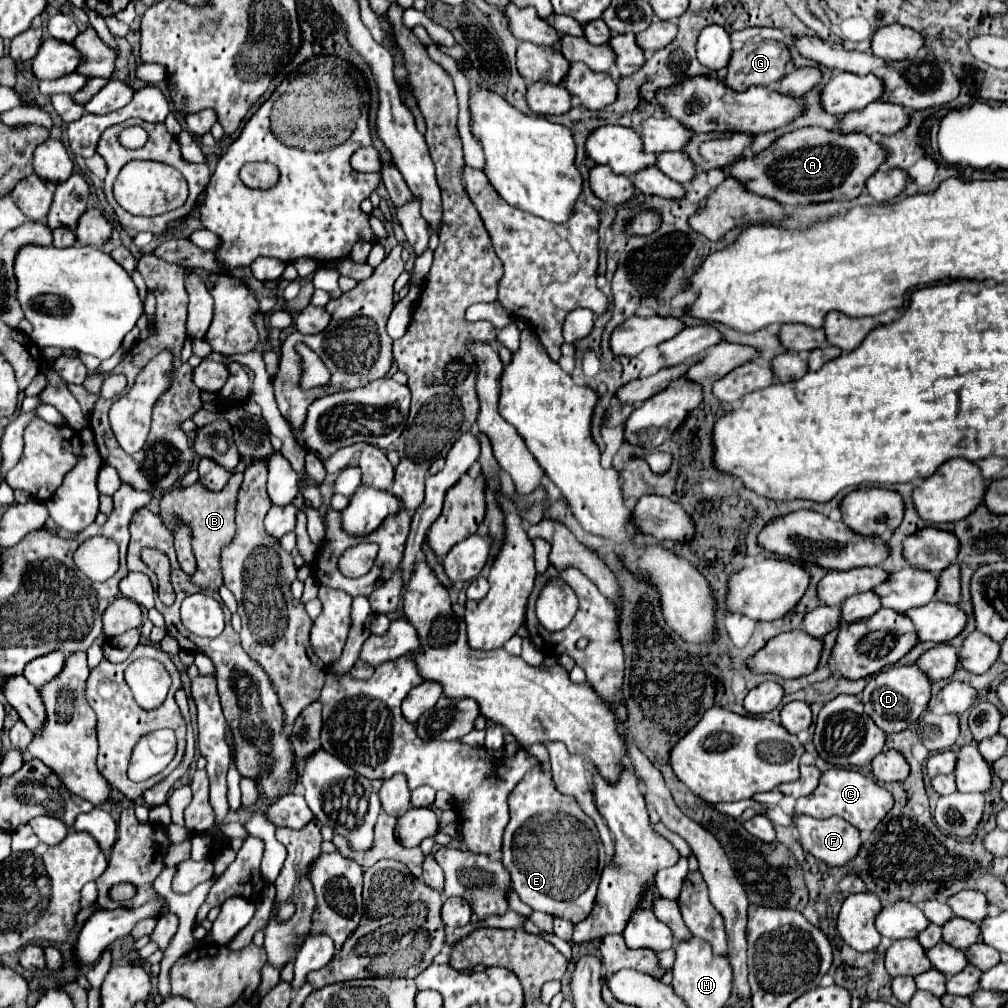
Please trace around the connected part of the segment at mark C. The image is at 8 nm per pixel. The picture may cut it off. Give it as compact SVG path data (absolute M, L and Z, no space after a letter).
M829 769L829 771L825 771L821 775L821 783L813 791L813 795L801 797L795 803L797 813L805 813L805 815L811 815L817 819L837 815L837 817L843 817L849 823L853 823L853 827L857 827L861 833L873 831L891 807L893 807L893 797L887 789L879 787L873 779L863 777L861 773L851 771L851 769Z

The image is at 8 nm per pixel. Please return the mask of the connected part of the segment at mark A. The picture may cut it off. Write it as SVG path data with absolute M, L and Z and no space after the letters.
M803 127L779 137L773 147L745 159L737 159L723 173L745 183L745 187L761 197L769 197L783 207L851 201L861 195L865 181L879 169L887 153L861 133L837 133L821 127Z

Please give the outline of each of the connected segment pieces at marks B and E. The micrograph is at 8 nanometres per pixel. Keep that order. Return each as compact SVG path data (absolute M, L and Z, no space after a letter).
M233 473L225 489L221 491L209 491L203 483L193 483L189 487L173 487L169 493L163 495L159 513L169 529L169 533L175 531L177 523L181 521L191 529L191 547L195 553L197 569L191 575L191 583L201 587L201 589L211 589L219 591L223 585L223 575L221 575L221 549L229 545L235 535L237 535L237 523L235 523L235 507L237 507L237 493L241 487L241 473Z
M541 761L541 767L533 767L533 771L529 771L525 779L521 779L521 783L517 783L517 787L509 793L509 811L511 819L503 833L501 863L511 875L513 891L533 911L543 911L553 917L563 917L571 923L583 921L593 909L599 877L605 867L605 847L599 839L595 821L579 809L575 797L557 791L549 761Z

